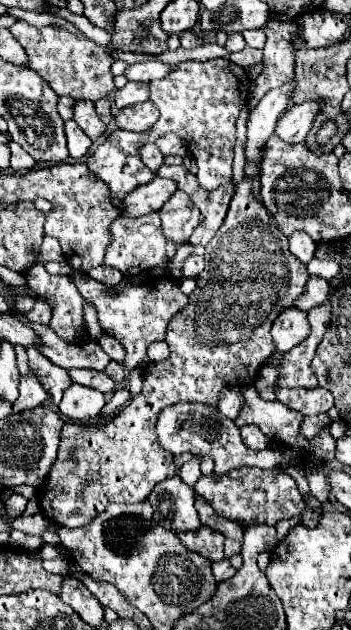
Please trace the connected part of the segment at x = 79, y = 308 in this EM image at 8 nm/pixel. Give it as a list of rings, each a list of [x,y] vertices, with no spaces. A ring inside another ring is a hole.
[[[33,266],[27,274],[27,284],[53,308],[49,326],[71,344],[85,344],[87,324],[83,320],[83,298],[69,276],[51,276],[44,266]]]

